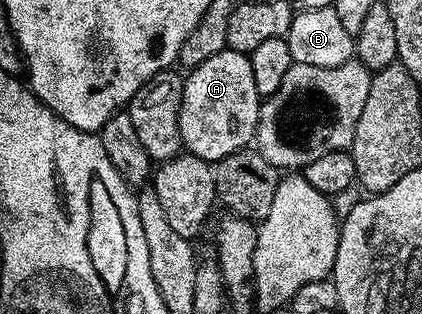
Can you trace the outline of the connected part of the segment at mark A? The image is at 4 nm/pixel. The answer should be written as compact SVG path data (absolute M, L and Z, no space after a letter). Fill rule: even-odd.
M224 48L215 58L207 58L207 62L192 69L184 82L179 130L182 145L192 155L216 162L254 143L263 97L255 90L255 78L251 75L251 62L246 53Z

